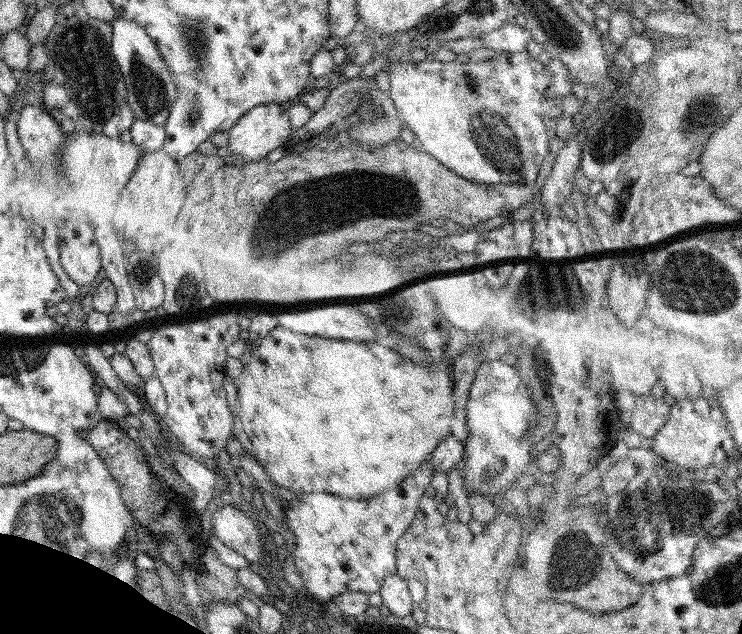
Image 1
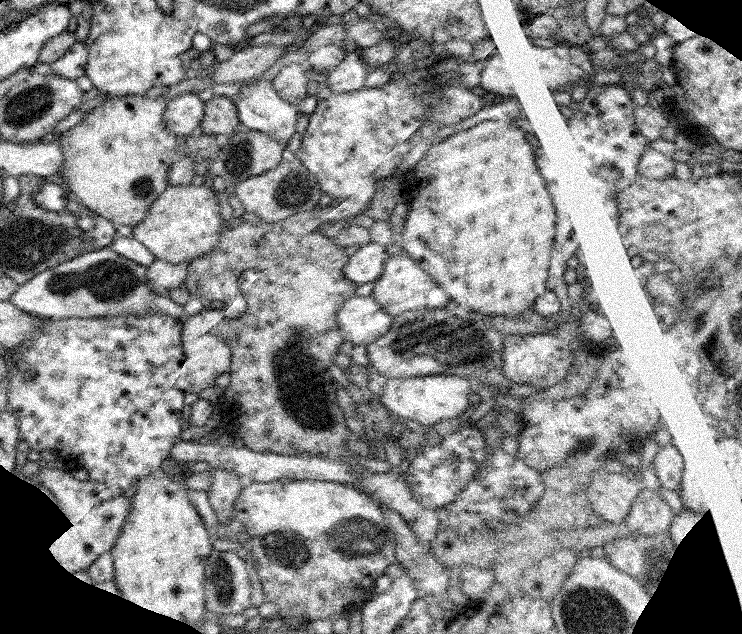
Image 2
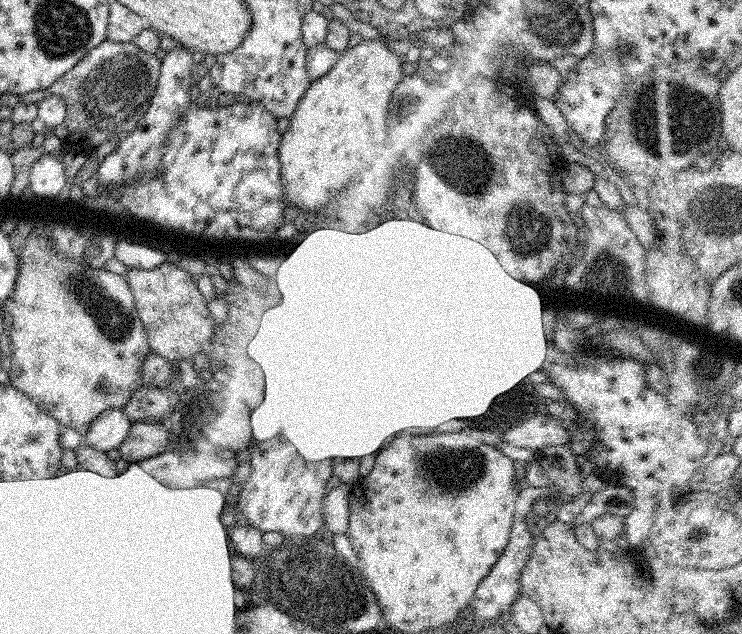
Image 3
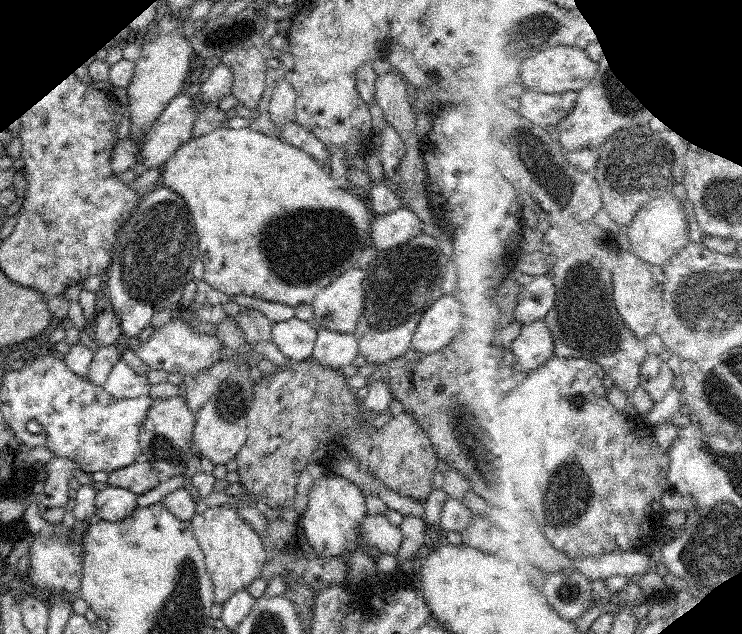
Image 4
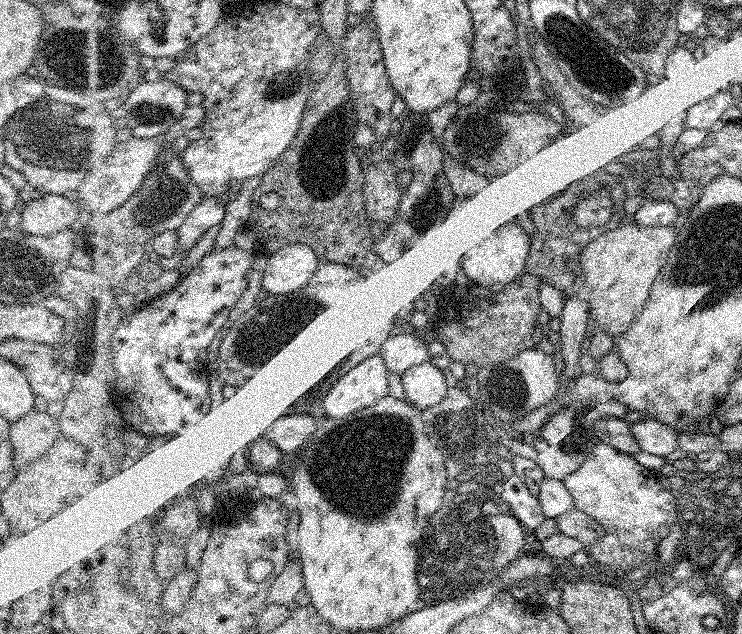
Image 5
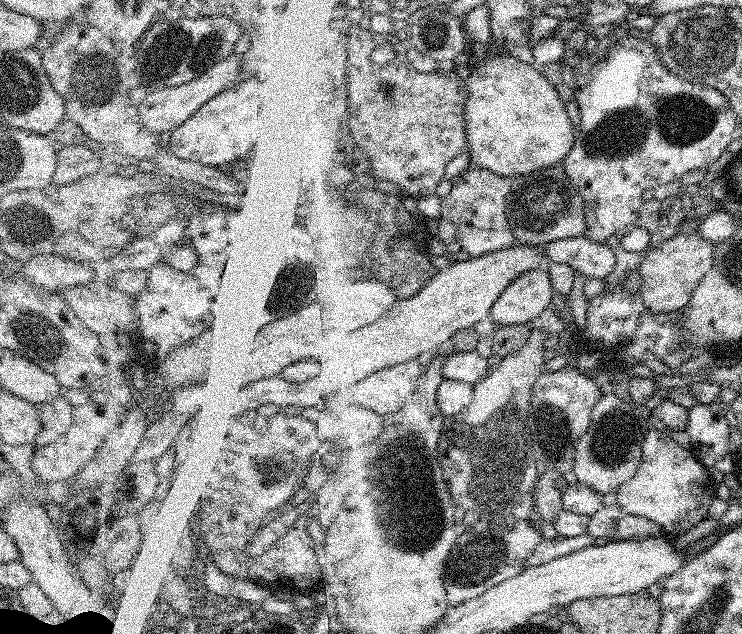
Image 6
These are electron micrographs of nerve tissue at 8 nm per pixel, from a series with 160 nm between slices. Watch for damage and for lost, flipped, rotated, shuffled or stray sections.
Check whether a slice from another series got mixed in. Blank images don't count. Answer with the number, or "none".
none

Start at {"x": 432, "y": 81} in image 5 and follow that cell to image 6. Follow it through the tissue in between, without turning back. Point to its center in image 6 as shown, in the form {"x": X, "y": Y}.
{"x": 515, "y": 121}

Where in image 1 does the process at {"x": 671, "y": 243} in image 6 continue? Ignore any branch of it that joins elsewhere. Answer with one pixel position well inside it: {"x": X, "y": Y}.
{"x": 151, "y": 200}

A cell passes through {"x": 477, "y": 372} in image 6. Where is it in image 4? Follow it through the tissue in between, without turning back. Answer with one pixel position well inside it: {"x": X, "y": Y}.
{"x": 332, "y": 349}

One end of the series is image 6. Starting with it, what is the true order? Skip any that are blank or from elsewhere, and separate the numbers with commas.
6, 5, 4, 3, 2, 1

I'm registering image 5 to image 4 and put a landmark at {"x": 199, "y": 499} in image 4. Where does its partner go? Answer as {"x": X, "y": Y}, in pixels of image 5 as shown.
{"x": 593, "y": 349}

